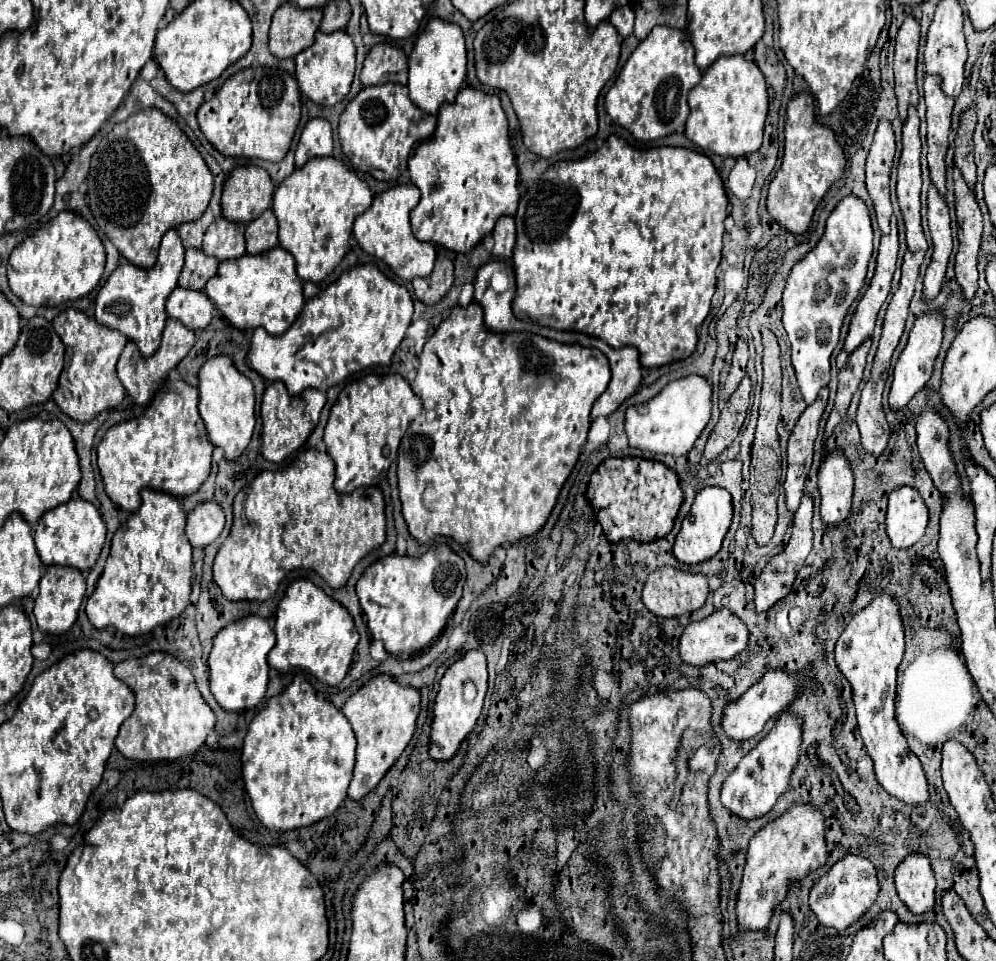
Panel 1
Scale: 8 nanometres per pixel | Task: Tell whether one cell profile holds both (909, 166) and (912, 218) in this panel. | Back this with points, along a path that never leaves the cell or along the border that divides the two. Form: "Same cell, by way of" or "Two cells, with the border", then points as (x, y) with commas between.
Same cell, by way of (912, 192)

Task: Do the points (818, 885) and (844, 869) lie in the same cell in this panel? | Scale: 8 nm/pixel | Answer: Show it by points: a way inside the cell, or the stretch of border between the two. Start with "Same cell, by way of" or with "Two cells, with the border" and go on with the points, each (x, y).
Same cell, by way of (832, 880)

